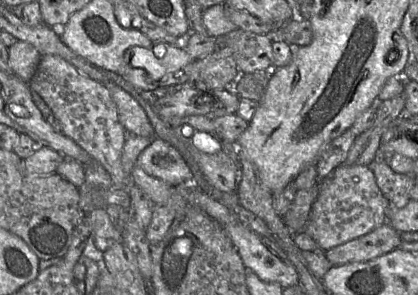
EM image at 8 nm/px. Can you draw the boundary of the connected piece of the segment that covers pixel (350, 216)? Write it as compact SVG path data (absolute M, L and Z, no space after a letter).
M342 164L335 168L326 178L328 178L328 184L322 187L320 193L313 202L308 220L302 230L316 242L320 250L326 251L363 236L388 221L390 212L389 201L382 194L376 183L374 173L367 166L347 166Z

